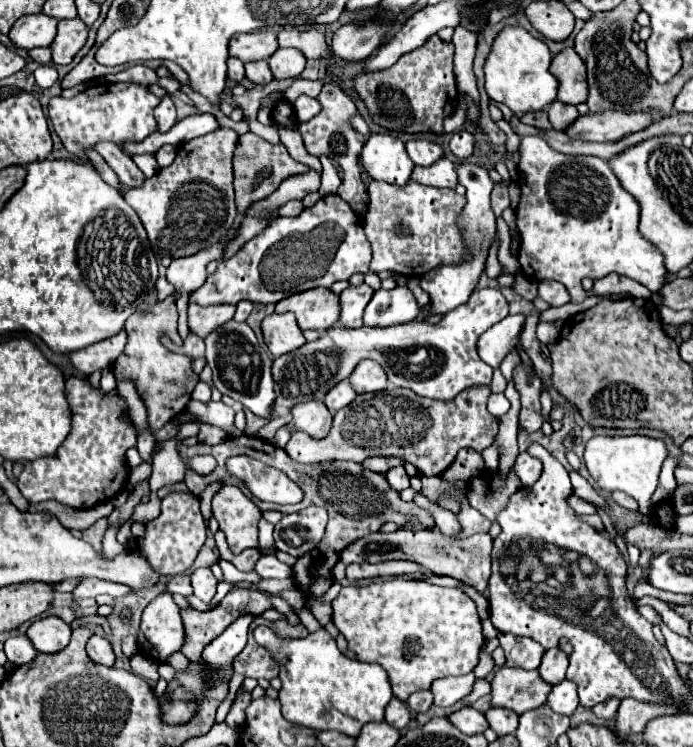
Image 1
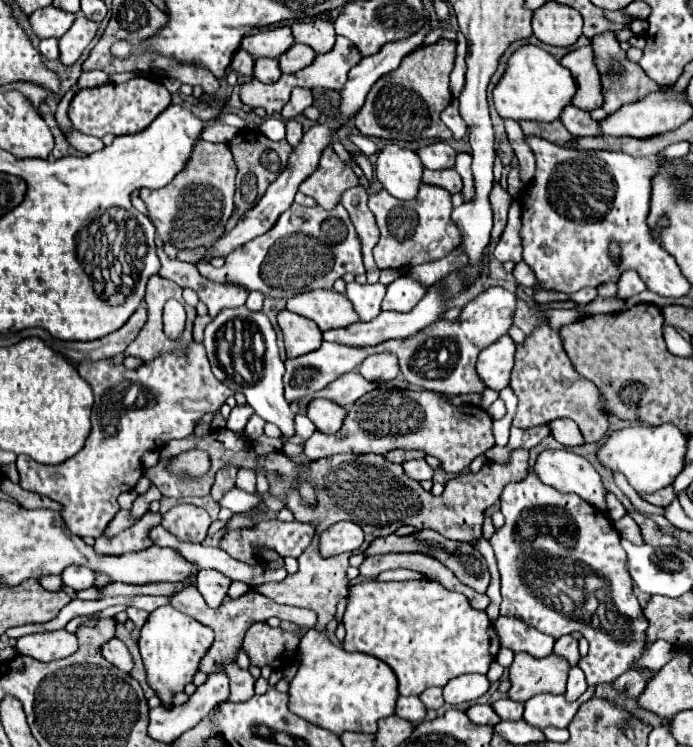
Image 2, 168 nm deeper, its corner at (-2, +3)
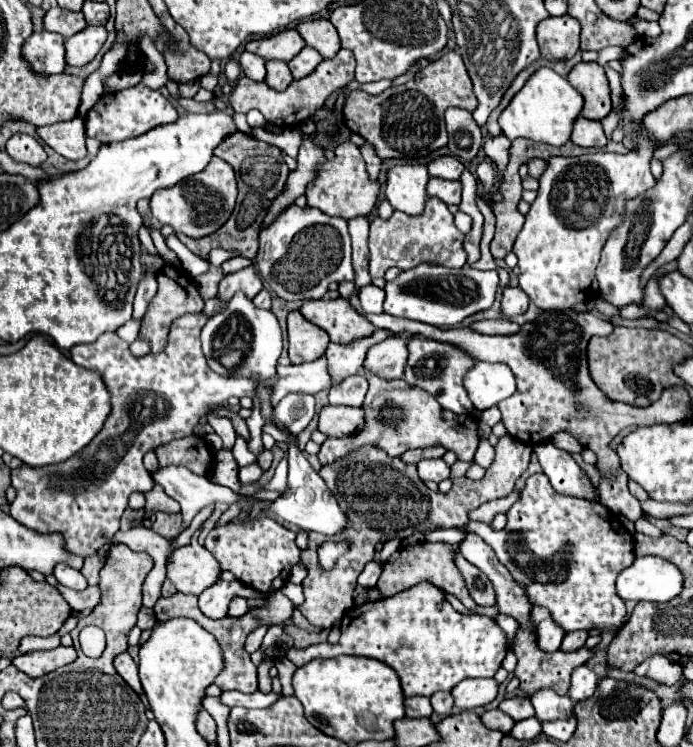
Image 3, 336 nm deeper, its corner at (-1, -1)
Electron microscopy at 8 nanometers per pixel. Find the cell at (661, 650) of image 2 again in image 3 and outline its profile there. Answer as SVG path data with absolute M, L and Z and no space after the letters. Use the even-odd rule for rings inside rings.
M541 689L531 697L535 717L543 721L555 721L555 719L567 719L573 715L573 703L567 695L557 695L553 689Z

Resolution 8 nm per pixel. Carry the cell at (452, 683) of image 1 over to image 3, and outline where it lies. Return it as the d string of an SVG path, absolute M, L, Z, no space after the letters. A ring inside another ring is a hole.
M463 679L451 691L455 707L459 709L475 709L487 705L497 695L497 681L495 679Z

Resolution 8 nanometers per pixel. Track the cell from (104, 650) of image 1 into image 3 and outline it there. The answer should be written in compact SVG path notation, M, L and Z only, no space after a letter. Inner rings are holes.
M127 651L117 655L117 659L115 659L115 669L117 669L117 673L127 681L127 685L129 685L133 691L141 693L141 683L139 683L139 675L137 675L137 665L135 665L133 657L131 657Z

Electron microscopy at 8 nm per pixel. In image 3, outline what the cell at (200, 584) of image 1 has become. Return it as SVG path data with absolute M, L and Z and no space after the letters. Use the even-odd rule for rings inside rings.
M217 581L213 583L213 587L207 587L201 595L199 595L199 609L209 617L209 619L221 619L227 615L229 609L229 601L235 597L247 597L247 599L265 599L267 595L261 595L259 591L253 591L253 587L245 587L245 583L241 581Z

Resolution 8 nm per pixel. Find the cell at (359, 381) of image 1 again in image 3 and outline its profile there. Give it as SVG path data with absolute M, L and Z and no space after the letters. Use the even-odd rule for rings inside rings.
M401 337L385 339L373 345L365 359L365 369L381 379L401 379L407 363L407 341Z

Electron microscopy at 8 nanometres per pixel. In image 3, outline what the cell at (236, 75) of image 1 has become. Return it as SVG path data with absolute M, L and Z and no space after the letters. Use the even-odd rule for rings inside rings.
M243 51L241 59L239 59L239 65L249 79L253 79L253 81L263 81L265 79L265 59L261 59L261 57L257 57L249 51Z

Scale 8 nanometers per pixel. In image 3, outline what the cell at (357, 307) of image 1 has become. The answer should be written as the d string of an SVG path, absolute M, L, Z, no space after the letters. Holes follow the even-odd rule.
M367 285L359 289L359 303L363 307L363 313L367 315L383 313L383 299L385 299L385 291L375 285Z

